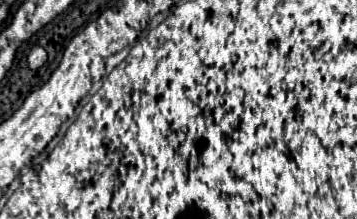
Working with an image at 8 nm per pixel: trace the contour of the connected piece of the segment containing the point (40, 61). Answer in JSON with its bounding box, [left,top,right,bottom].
[27,48,47,70]

